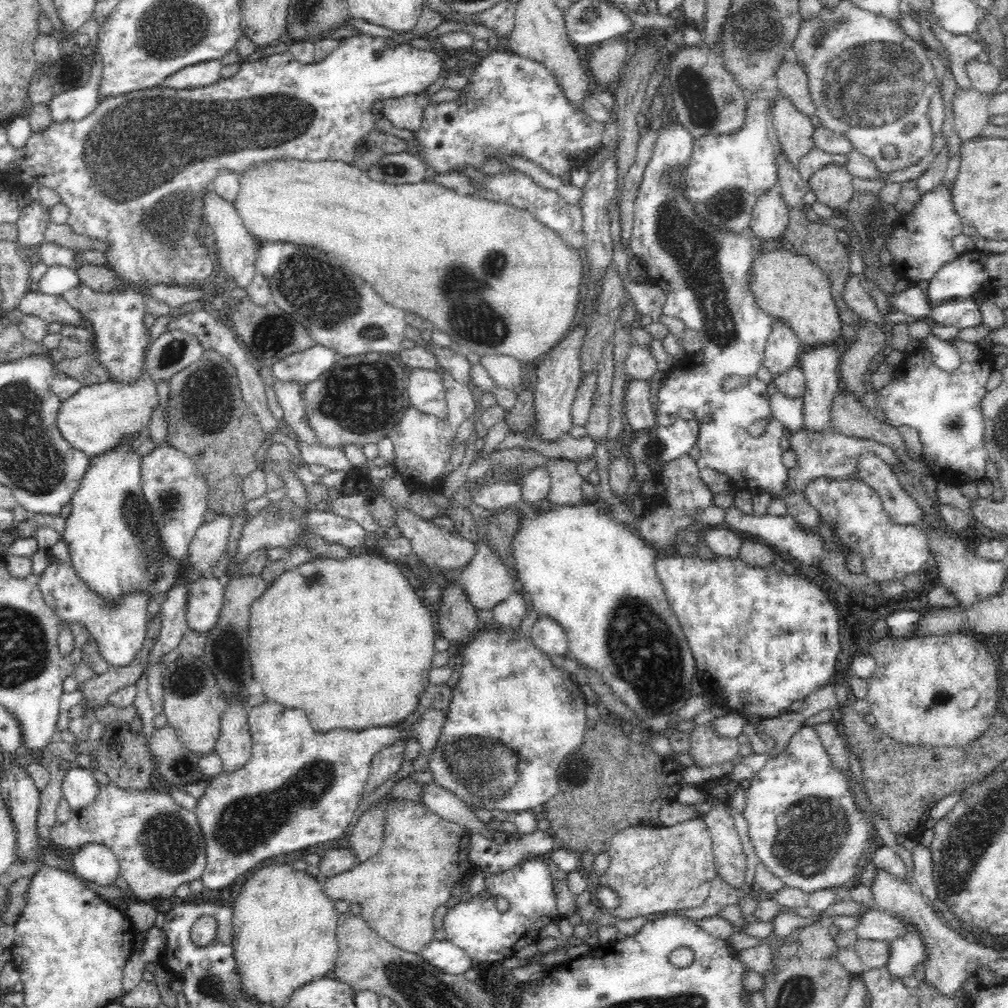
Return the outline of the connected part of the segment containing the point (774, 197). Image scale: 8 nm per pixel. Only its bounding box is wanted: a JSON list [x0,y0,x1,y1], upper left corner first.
[750,188,789,242]

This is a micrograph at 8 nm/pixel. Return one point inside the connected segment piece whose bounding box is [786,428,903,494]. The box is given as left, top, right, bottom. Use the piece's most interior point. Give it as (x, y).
(818, 454)

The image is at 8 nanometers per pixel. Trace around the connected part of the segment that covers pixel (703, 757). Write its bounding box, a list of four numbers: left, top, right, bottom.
[690,723,741,767]

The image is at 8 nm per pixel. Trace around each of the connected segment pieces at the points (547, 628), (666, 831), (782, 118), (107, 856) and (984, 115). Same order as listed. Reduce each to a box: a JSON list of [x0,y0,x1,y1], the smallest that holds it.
[[530,617,568,656],[599,816,717,919],[771,95,815,166],[73,844,120,887],[953,89,991,140]]

